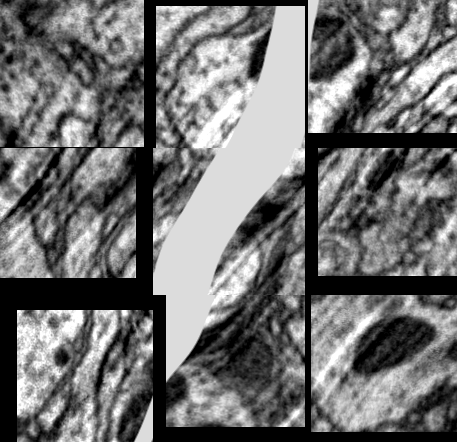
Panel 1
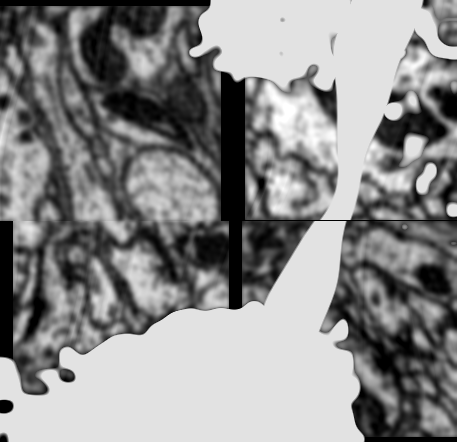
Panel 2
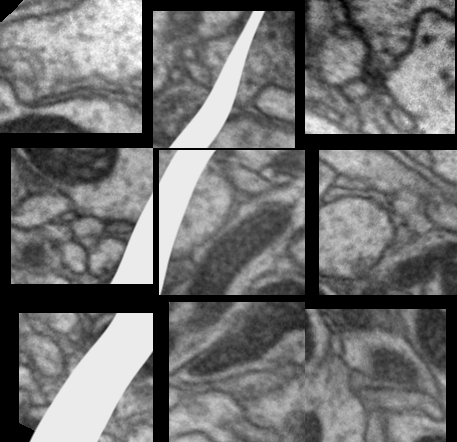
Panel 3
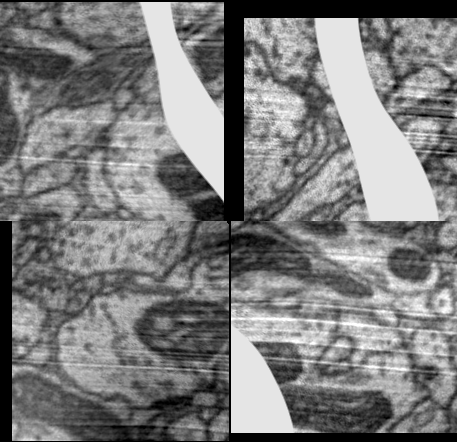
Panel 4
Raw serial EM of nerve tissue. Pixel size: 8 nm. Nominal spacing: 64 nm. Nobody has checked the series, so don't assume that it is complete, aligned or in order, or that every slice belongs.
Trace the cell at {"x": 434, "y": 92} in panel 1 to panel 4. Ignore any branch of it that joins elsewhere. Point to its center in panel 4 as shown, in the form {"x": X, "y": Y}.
{"x": 452, "y": 233}

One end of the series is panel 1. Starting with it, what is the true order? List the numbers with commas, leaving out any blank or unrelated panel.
1, 2, 4, 3

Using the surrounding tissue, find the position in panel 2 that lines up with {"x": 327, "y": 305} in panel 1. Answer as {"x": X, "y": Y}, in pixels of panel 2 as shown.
{"x": 306, "y": 152}

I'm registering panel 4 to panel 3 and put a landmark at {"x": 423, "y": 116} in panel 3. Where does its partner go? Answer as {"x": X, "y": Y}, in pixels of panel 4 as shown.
{"x": 283, "y": 143}

